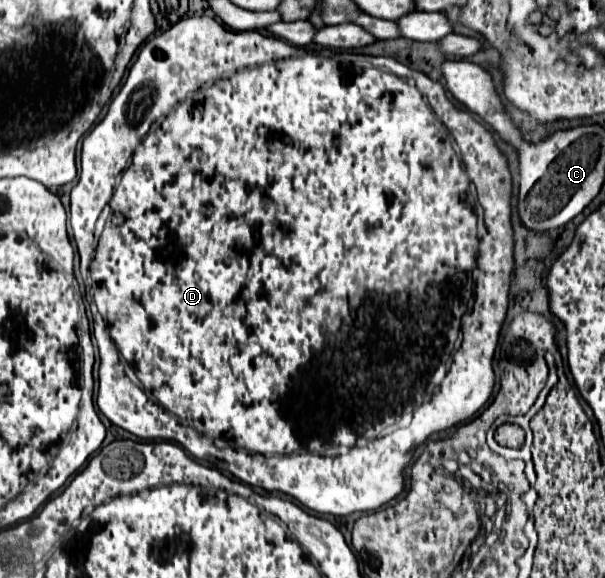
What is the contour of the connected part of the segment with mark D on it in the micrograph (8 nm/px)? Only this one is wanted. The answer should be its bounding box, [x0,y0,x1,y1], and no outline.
[70,17,514,515]

